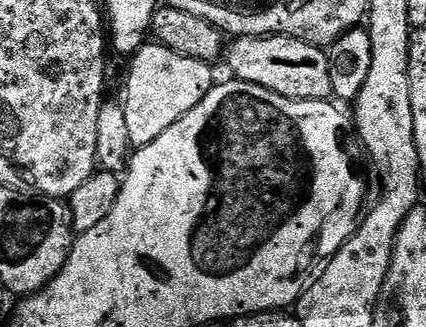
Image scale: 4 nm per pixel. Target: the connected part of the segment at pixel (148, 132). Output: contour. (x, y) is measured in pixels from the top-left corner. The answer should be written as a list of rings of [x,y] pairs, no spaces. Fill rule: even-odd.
[[[159,44],[141,46],[131,55],[129,62],[132,63],[128,66],[128,79],[124,82],[122,105],[126,128],[136,148],[158,140],[166,128],[178,124],[178,120],[194,109],[214,85],[213,67],[209,63],[190,60],[190,56],[178,56],[178,52],[170,52],[170,48]]]

